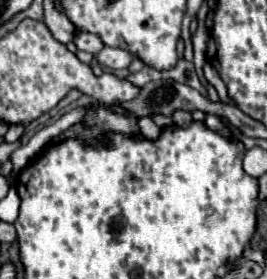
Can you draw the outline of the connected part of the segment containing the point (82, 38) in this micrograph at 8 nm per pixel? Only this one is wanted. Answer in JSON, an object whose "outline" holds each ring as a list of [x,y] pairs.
{"outline":[[[78,33],[76,39],[74,39],[74,43],[78,45],[80,51],[88,51],[92,55],[96,55],[100,49],[104,49],[104,43],[94,33]]]}

